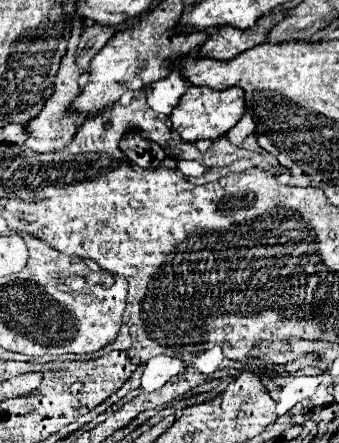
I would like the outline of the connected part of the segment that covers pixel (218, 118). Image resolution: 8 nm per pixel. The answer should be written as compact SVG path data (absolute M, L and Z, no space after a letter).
M190 86L178 106L172 110L172 130L176 130L184 142L196 142L202 138L216 140L224 136L244 114L244 92L242 88L226 88L226 90L210 90L202 86Z

